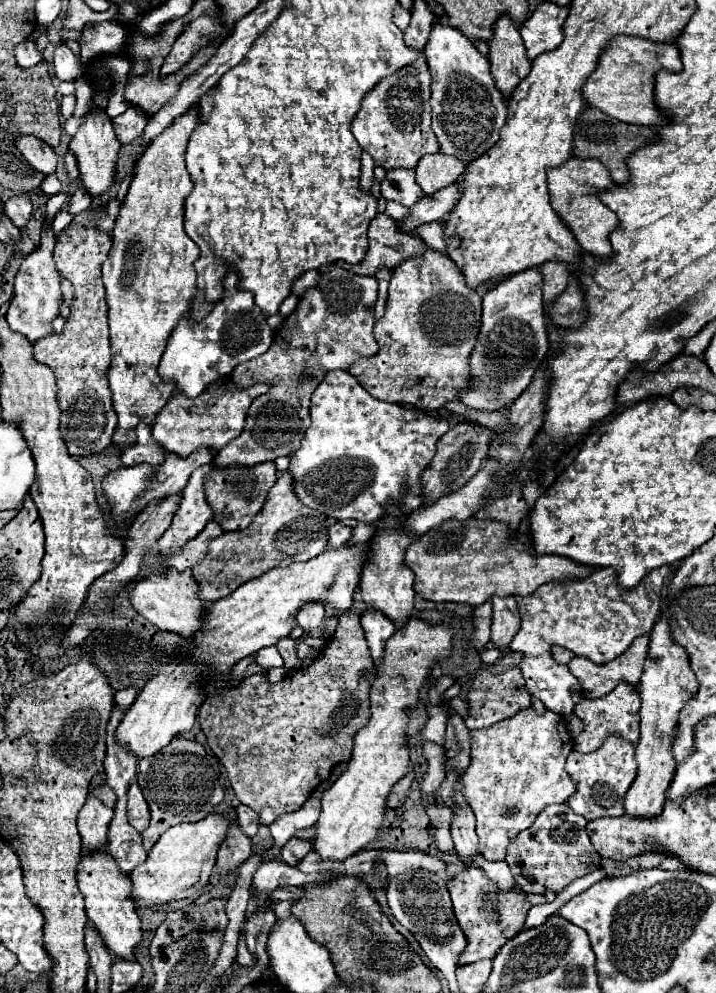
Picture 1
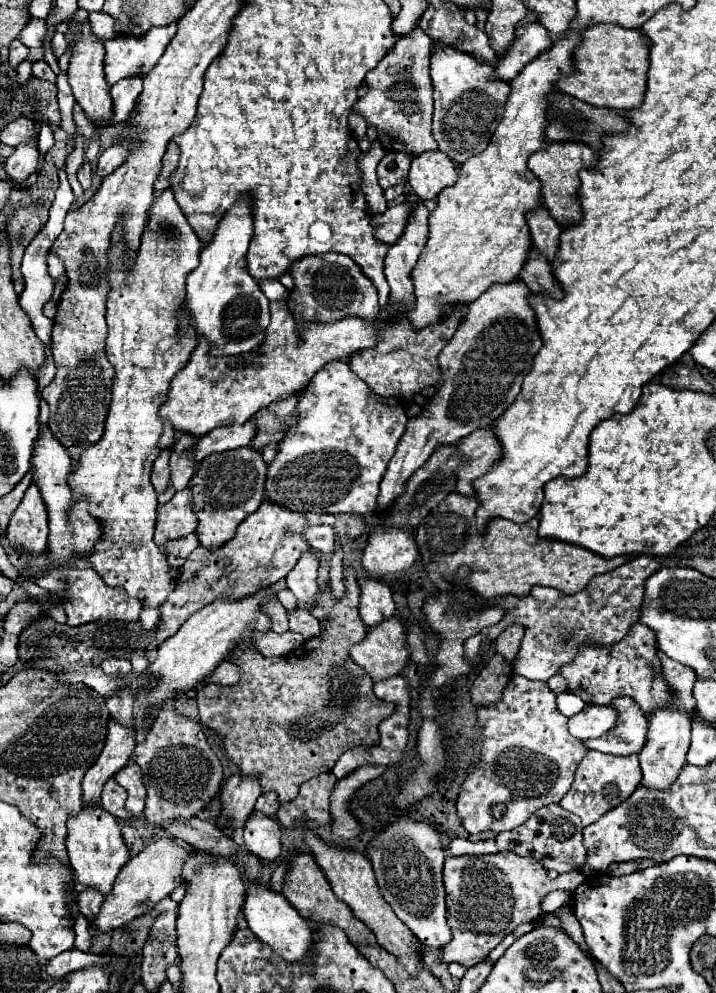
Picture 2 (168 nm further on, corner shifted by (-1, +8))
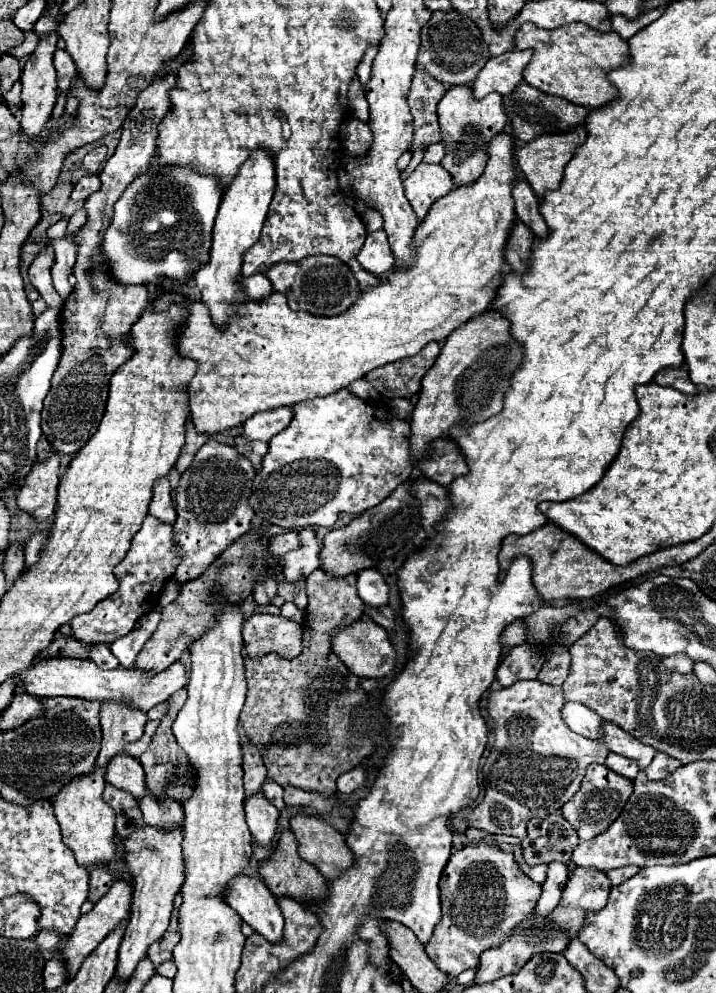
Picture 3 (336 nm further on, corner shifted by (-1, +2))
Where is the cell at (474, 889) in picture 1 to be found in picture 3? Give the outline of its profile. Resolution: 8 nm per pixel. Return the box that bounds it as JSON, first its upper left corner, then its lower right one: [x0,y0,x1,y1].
[426,841,542,977]

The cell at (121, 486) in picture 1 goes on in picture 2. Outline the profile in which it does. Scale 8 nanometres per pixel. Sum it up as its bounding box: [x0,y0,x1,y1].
[194,419,258,461]

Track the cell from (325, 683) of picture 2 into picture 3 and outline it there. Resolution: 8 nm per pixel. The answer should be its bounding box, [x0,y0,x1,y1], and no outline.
[240,569,376,795]

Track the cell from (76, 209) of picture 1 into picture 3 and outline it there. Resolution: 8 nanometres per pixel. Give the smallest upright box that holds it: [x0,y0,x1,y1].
[82,147,106,173]

